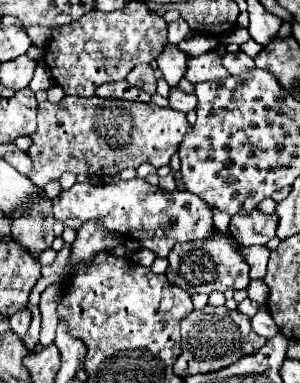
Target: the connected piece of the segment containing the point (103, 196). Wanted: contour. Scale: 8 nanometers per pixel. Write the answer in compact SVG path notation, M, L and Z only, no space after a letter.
M142 178L102 186L94 186L90 182L76 182L72 188L62 190L52 202L54 218L62 220L64 226L78 230L86 220L98 218L108 230L116 230L126 238L138 240L144 248L152 250L160 258L166 258L172 246L178 242L210 240L214 234L212 210L206 204L200 204L196 196L182 190L164 192Z

